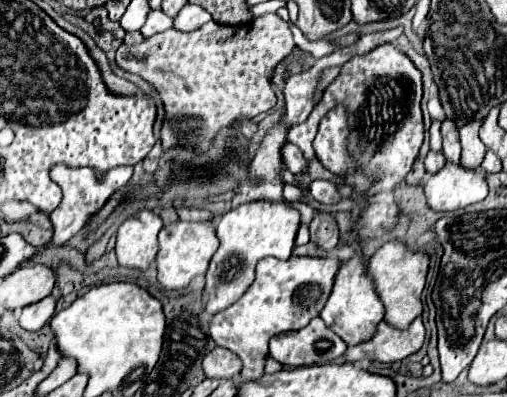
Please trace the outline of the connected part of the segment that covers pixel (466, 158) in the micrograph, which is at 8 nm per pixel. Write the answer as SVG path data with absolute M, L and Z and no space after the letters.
M471 122L467 126L463 126L461 132L461 166L467 166L467 170L475 170L479 168L479 164L483 162L483 156L487 152L485 144L479 140L479 126L481 122Z

